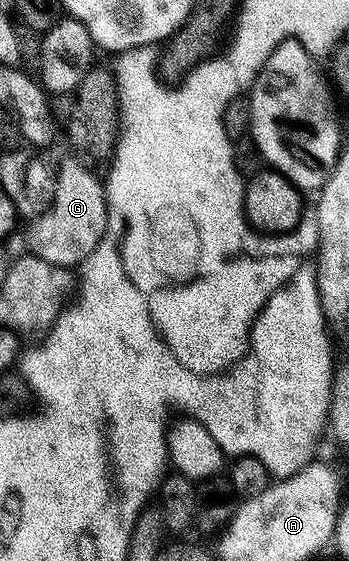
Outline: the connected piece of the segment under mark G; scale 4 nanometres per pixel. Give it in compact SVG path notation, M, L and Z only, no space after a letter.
M65 161L61 170L56 170L57 186L53 201L45 214L32 218L30 225L33 226L25 233L25 241L33 257L41 257L47 263L62 267L80 266L89 258L91 251L95 251L107 227L107 203L102 178L97 178L88 164L77 161Z

